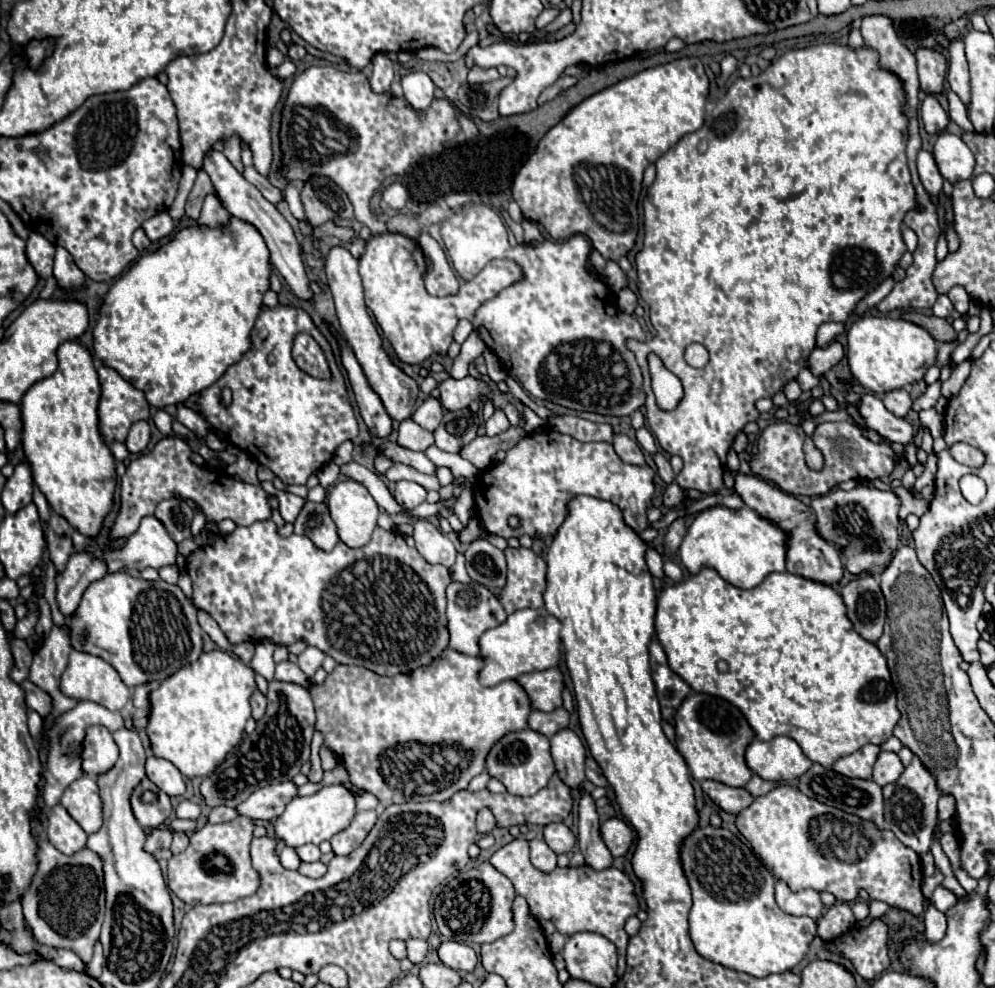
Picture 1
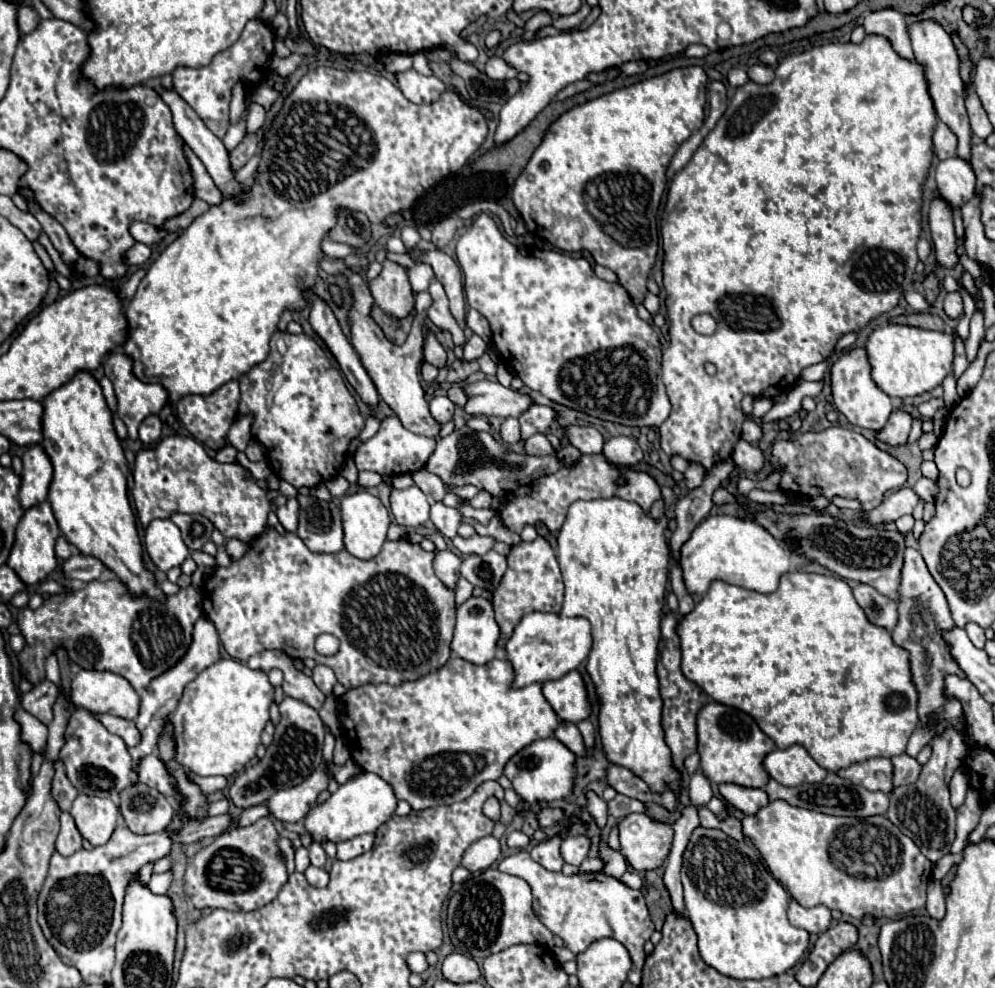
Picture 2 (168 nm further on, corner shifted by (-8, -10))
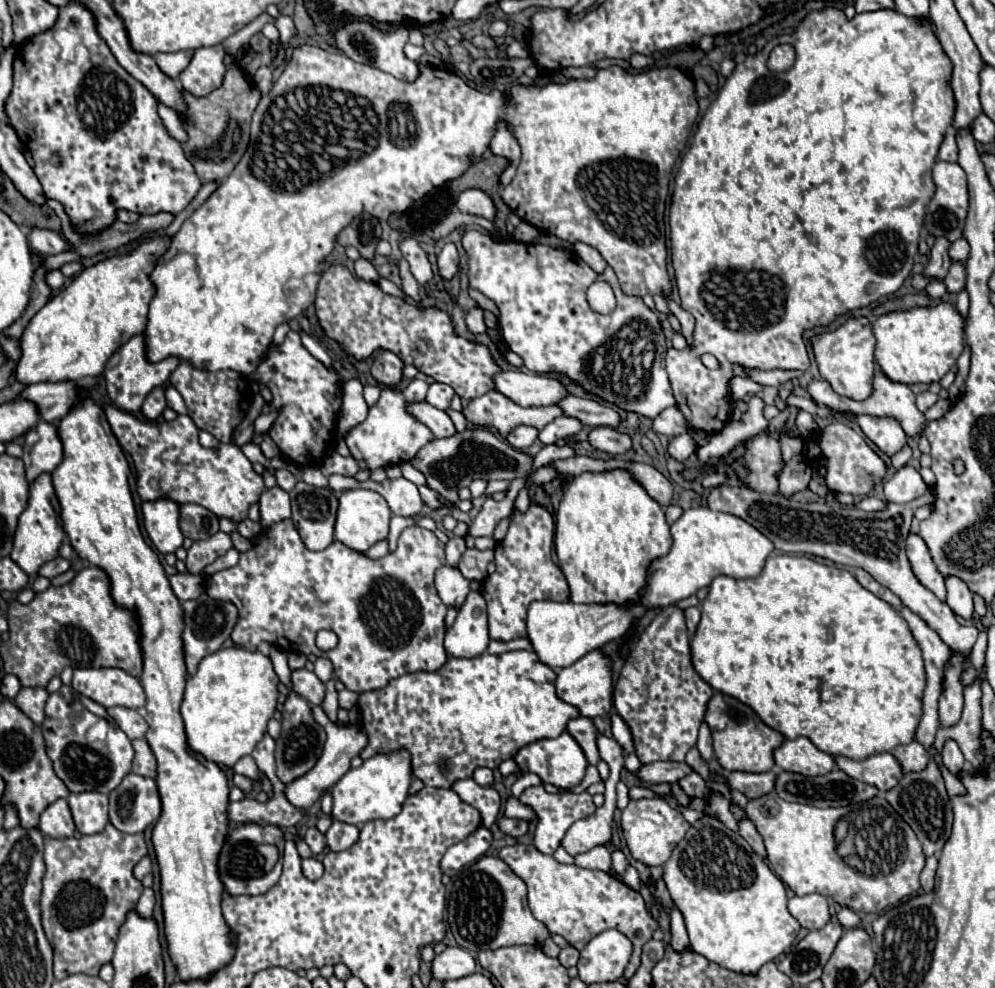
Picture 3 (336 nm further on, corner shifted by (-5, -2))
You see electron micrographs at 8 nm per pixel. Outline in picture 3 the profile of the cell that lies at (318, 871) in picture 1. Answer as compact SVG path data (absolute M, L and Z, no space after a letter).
M314 857L302 859L302 873L304 873L310 881L316 881L316 879L322 877L324 867L322 867L322 863L320 863L318 859L314 859Z

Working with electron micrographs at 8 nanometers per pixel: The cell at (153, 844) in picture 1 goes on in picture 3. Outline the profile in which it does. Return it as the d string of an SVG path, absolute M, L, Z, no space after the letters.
M145 888L142 896L136 904L137 913L143 918L149 918L153 914L154 904L156 902L155 894L152 888Z

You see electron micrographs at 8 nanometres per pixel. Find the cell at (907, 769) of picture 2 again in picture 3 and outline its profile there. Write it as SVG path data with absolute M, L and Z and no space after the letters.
M912 741L908 745L898 745L892 753L894 753L894 757L898 757L898 761L906 773L922 771L922 769L926 769L926 765L930 761L930 753L918 741Z

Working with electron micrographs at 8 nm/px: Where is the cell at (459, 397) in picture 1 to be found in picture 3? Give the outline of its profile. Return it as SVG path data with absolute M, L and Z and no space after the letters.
M502 371L498 377L494 377L494 383L496 391L504 393L522 407L556 405L564 397L568 397L568 391L560 379L538 373Z

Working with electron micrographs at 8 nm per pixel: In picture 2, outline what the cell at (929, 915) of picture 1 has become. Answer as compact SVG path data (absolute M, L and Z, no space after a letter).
M933 879L927 889L927 913L937 921L945 917L945 895L937 879Z

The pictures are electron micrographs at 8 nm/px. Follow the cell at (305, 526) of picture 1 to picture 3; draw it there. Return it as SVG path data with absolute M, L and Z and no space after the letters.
M298 481L290 491L292 521L302 543L310 551L322 551L334 541L334 521L338 499L330 489L318 489Z

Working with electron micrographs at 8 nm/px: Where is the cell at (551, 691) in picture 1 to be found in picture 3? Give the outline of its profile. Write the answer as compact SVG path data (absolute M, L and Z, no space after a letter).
M600 649L584 655L576 663L562 667L556 679L556 693L562 701L580 709L584 717L606 717L612 709L612 661Z

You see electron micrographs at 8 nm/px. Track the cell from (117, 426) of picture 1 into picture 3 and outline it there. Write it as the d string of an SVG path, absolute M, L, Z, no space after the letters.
M134 335L126 345L122 345L108 361L104 377L106 377L106 389L108 395L112 399L112 403L120 409L126 409L128 413L138 413L144 397L158 385L164 385L164 381L168 381L170 373L178 367L180 359L178 357L166 357L158 363L148 361L146 357L146 343L144 343L144 335Z

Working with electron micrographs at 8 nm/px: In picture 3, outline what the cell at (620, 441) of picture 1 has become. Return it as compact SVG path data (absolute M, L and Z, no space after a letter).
M594 427L588 433L588 443L600 451L610 453L610 455L626 453L632 447L632 441L628 435L618 433L616 429L610 429L610 427Z

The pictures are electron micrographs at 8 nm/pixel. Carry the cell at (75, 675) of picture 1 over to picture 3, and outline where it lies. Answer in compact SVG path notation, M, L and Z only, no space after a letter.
M76 669L72 689L108 707L144 707L146 695L140 681L122 669Z

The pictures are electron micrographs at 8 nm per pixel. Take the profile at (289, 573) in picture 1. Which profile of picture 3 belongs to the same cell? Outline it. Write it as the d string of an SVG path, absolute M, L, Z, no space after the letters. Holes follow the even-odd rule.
M280 521L260 535L260 545L240 553L240 561L224 571L214 573L208 579L206 593L214 599L232 601L240 609L240 619L232 631L232 641L238 647L254 651L260 641L268 641L284 651L298 651L304 655L314 653L326 657L334 665L336 677L346 689L364 693L382 689L390 679L416 671L438 671L448 655L442 645L446 633L444 617L446 605L438 597L434 587L434 573L446 563L444 543L428 529L408 527L400 533L398 549L382 559L368 559L362 553L342 545L340 541L330 543L322 551L310 551L302 543L292 523ZM328 629L338 635L338 645L330 651L316 647L316 633Z

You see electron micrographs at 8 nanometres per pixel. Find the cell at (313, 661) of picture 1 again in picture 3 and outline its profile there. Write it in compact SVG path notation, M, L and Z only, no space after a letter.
M320 657L320 659L316 659L316 663L314 663L314 673L318 675L318 679L320 679L320 681L324 681L324 683L326 683L326 681L332 677L332 673L334 673L334 671L332 671L330 661Z

